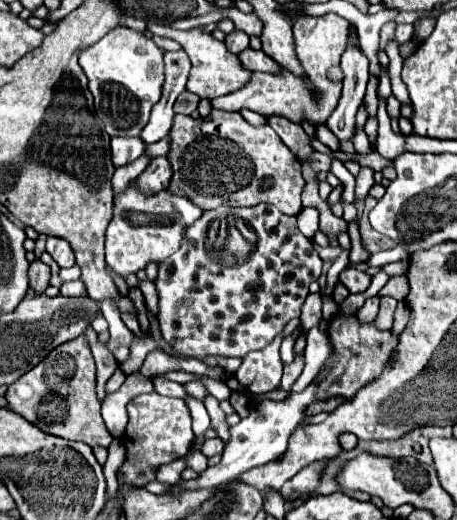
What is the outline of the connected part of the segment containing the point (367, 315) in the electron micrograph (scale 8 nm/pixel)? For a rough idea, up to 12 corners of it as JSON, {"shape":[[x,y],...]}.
{"shape":[[368,298],[357,311],[361,323],[373,322],[378,314],[380,298]]}

